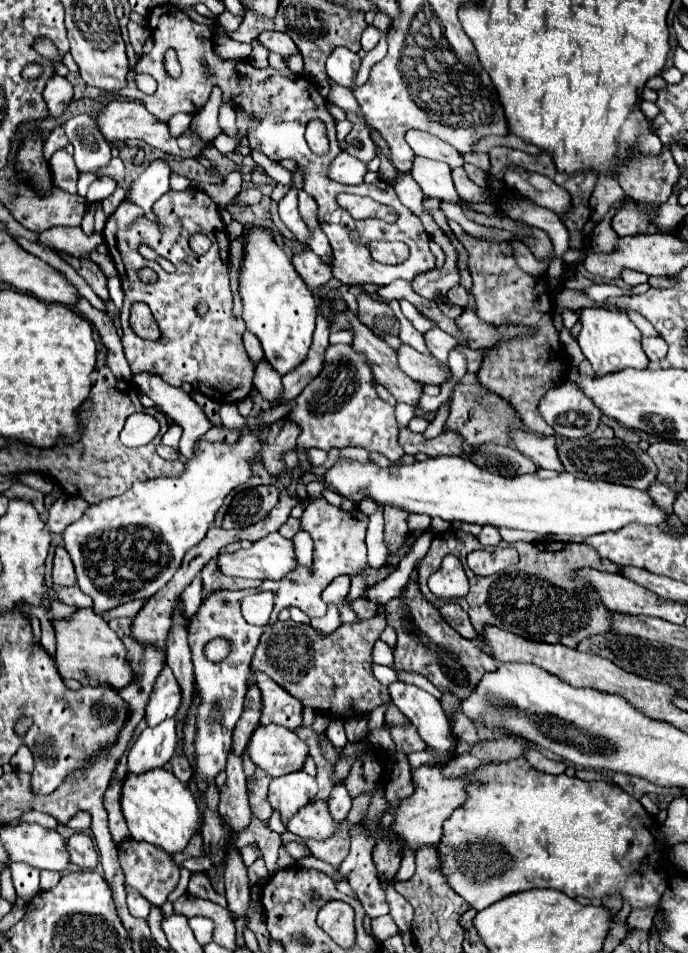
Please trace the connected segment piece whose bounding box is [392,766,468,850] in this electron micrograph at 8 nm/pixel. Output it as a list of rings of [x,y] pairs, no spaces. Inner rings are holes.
[[[420,766],[412,772],[412,778],[416,782],[416,790],[410,798],[402,800],[402,804],[394,810],[394,824],[392,830],[400,834],[404,848],[418,848],[422,844],[438,846],[442,838],[442,824],[450,818],[454,808],[464,806],[468,792],[466,792],[466,780],[446,780],[440,774],[438,766]]]

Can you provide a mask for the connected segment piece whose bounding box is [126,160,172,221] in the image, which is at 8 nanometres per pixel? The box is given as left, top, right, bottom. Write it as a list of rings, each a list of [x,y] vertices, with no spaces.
[[[154,160],[126,190],[126,200],[144,208],[146,218],[151,221],[156,221],[156,216],[152,212],[152,204],[170,190],[168,188],[170,172],[172,170],[164,160]]]

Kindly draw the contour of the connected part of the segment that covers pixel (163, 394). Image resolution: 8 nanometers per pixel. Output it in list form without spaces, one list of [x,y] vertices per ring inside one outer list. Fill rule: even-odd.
[[[138,374],[134,378],[134,384],[144,394],[148,394],[168,418],[172,418],[178,426],[182,426],[180,452],[188,458],[194,442],[212,428],[212,422],[208,420],[204,410],[190,398],[188,392],[166,384],[160,376]]]

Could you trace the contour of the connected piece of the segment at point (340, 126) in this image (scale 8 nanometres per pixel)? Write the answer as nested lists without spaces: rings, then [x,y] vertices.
[[[343,120],[336,123],[337,138],[342,151],[346,149],[347,145],[345,142],[345,138],[351,129],[352,129],[352,124],[350,124],[348,120]]]

